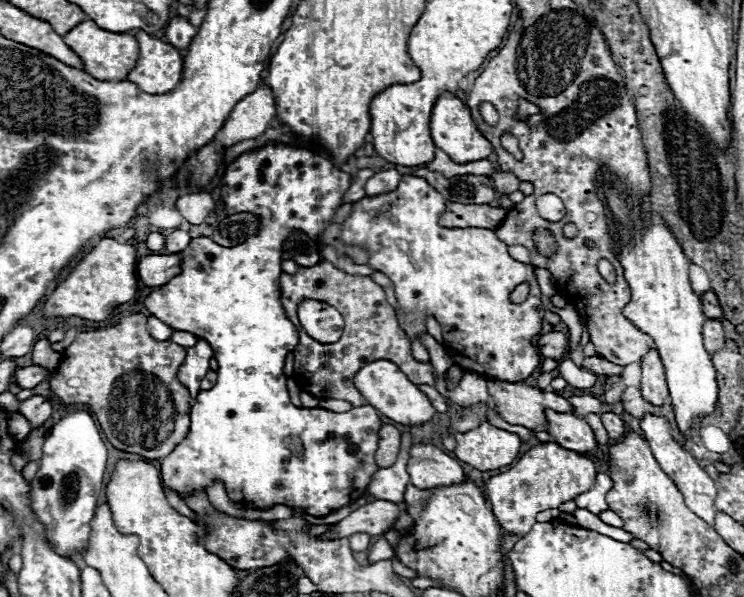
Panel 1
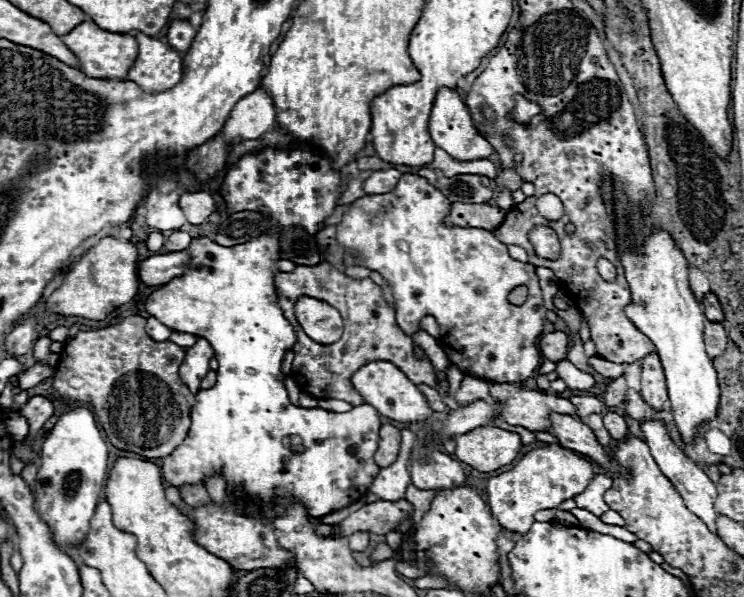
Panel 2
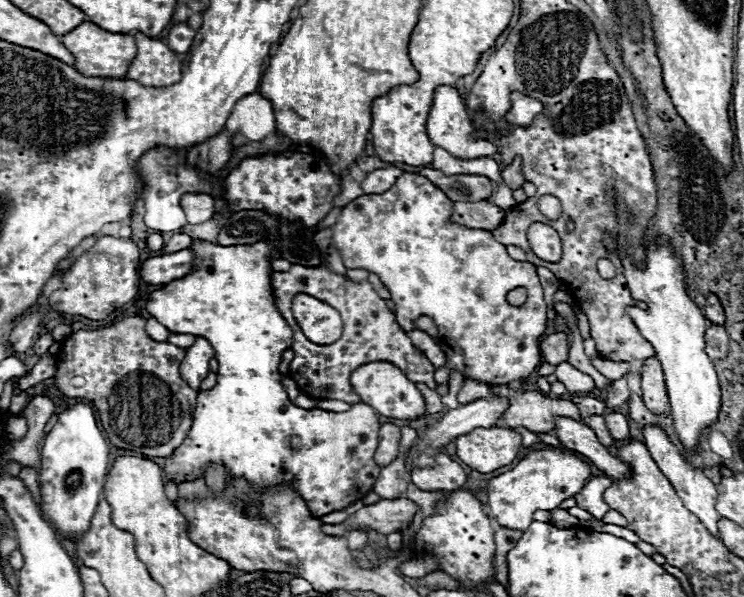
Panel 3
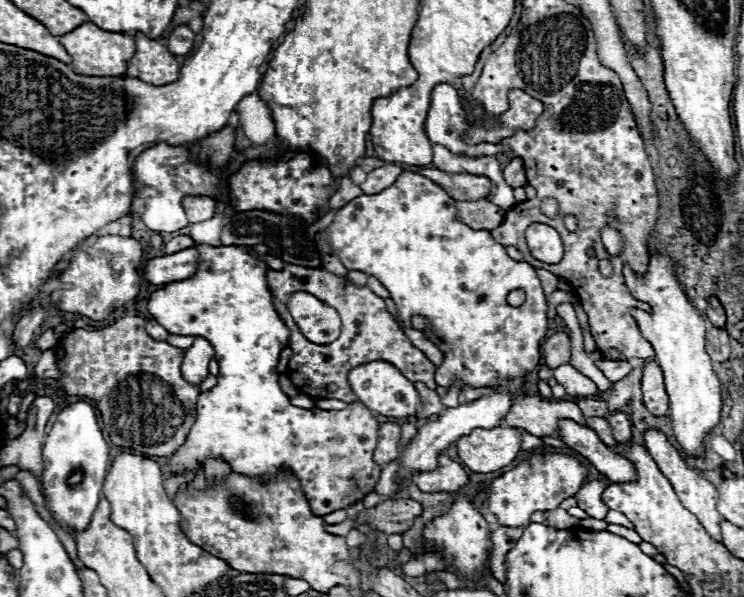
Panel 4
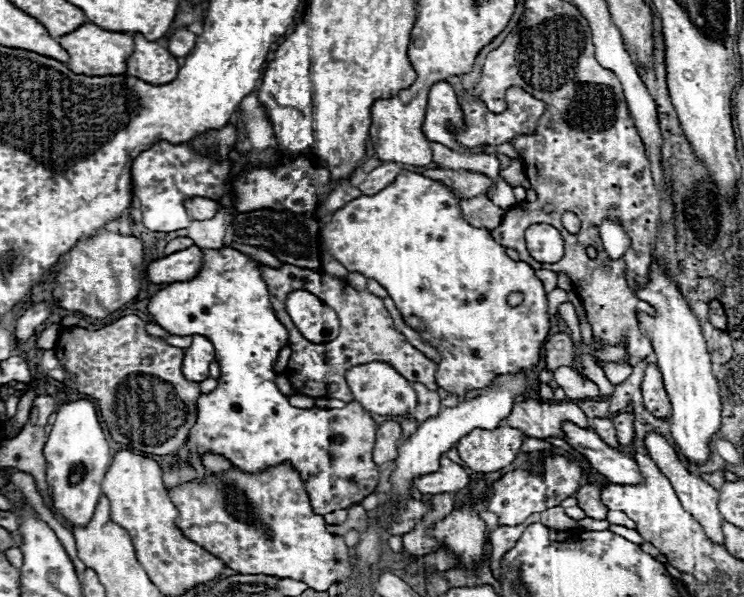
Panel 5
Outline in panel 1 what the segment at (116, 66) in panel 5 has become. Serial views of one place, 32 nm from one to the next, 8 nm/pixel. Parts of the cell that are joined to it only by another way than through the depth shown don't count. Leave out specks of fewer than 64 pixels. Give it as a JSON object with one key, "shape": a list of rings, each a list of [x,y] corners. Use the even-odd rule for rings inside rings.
{"shape":[[[84,20],[64,34],[64,42],[84,60],[84,72],[96,76],[98,80],[124,80],[138,60],[138,42],[132,34],[102,30],[92,20]]]}

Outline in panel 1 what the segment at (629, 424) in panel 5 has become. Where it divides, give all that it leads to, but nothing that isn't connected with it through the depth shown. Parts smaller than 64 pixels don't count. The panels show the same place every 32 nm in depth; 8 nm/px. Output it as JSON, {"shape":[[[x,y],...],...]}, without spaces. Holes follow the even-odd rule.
{"shape":[[[604,412],[604,414],[602,414],[602,424],[604,424],[604,428],[608,430],[610,438],[620,438],[620,436],[624,436],[624,432],[626,432],[624,422],[620,420],[620,416],[618,416],[618,414]]]}

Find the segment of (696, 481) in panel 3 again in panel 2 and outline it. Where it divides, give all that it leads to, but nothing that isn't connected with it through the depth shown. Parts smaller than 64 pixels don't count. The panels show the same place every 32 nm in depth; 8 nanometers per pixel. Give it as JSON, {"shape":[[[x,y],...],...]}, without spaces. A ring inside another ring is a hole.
{"shape":[[[646,420],[642,422],[642,432],[644,432],[644,440],[648,442],[650,446],[650,452],[654,456],[654,460],[660,464],[660,470],[672,480],[672,484],[676,484],[676,490],[680,492],[680,496],[684,498],[684,504],[688,506],[690,512],[696,512],[696,516],[700,516],[700,520],[704,520],[708,524],[708,528],[712,528],[712,532],[716,532],[716,516],[718,512],[714,510],[714,502],[716,502],[716,486],[714,482],[706,476],[706,472],[696,464],[692,462],[684,452],[682,448],[678,448],[670,434],[668,434],[668,428],[662,420]]]}

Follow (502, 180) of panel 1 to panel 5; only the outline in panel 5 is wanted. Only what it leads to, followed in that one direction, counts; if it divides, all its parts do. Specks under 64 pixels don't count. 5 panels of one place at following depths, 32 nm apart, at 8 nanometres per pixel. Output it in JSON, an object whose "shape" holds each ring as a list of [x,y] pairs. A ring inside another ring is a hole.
{"shape":[[[519,159],[512,160],[508,168],[500,171],[500,175],[512,187],[520,186],[520,183],[526,179],[525,168]]]}

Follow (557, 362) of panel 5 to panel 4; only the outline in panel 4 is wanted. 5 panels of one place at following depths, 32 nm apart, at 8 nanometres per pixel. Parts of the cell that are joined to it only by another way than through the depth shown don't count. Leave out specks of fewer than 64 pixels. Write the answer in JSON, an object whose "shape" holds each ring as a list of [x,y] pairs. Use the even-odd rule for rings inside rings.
{"shape":[[[556,332],[554,336],[546,338],[540,348],[550,368],[558,368],[560,364],[568,364],[570,360],[570,338],[564,332]]]}

